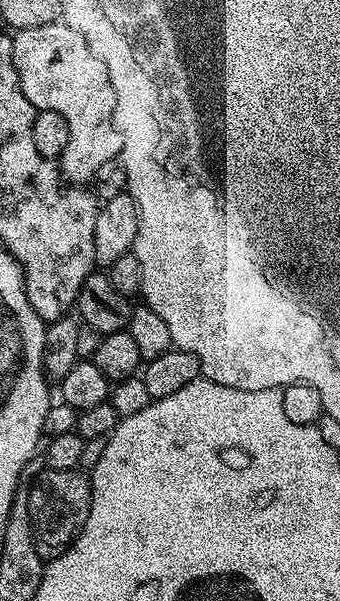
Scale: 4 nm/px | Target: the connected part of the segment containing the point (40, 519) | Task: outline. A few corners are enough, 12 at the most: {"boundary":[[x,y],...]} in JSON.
{"boundary":[[40,472],[29,515],[44,562],[74,543],[89,519],[91,478]]}

